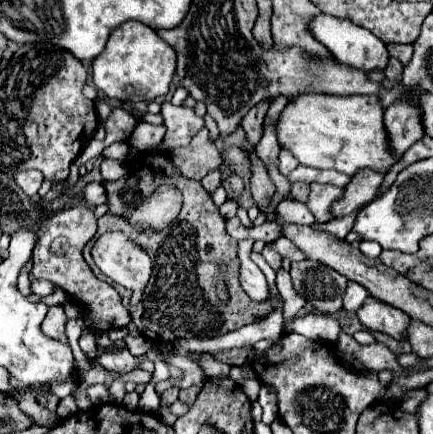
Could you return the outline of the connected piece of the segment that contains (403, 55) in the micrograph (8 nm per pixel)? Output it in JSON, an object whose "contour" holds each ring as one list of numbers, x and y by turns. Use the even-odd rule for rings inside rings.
{"contour":[[411,43,409,45,389,45,387,49,393,57,397,57,403,63,403,67,407,65,407,61,411,61]]}

